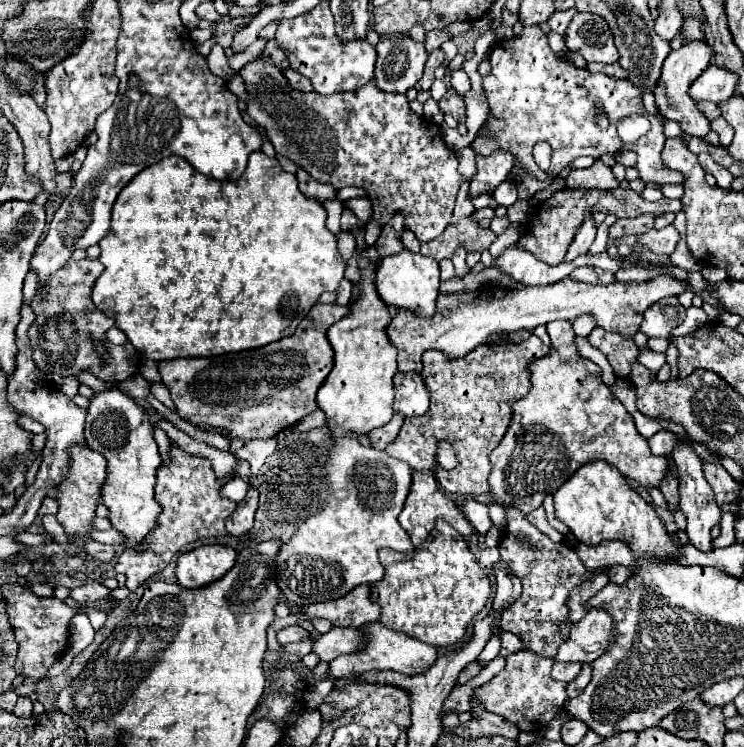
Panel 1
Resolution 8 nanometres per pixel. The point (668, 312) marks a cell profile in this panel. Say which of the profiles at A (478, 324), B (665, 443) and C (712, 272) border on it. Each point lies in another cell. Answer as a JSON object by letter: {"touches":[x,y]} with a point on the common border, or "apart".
{"A":{"touches":[653,304]},"B":"apart","C":"apart"}

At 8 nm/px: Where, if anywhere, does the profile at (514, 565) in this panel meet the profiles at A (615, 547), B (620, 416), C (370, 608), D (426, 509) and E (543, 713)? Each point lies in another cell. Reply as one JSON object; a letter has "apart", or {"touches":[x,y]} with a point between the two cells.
{"A":{"touches":[582,561]},"B":{"touches":[515,507]},"C":"apart","D":"apart","E":{"touches":[537,654]}}

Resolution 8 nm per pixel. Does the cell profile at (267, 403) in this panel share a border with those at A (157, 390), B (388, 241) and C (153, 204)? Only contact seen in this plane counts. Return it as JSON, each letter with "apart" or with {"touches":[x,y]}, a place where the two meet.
{"A":{"touches":[170,395]},"B":"apart","C":{"touches":[242,350]}}

